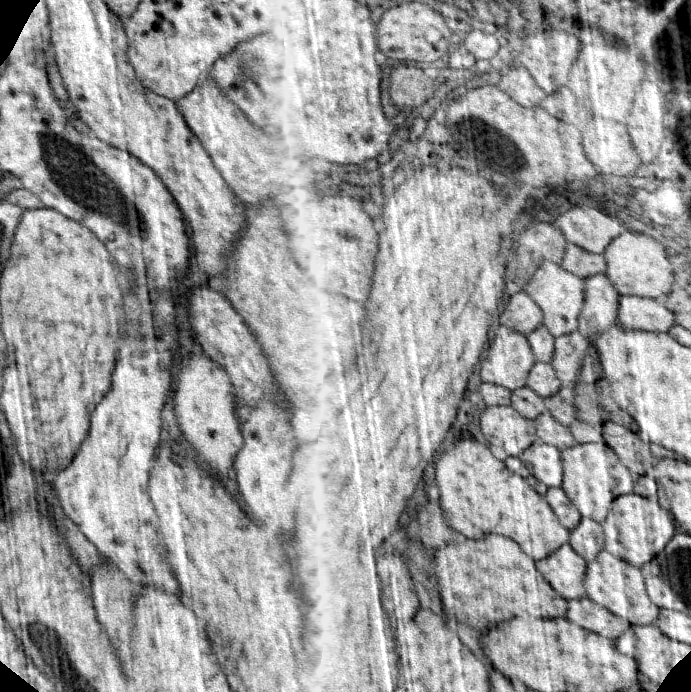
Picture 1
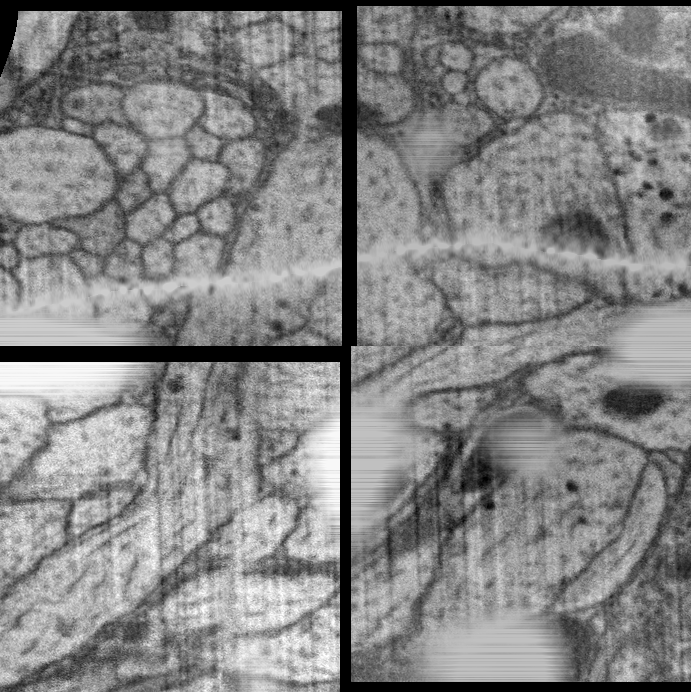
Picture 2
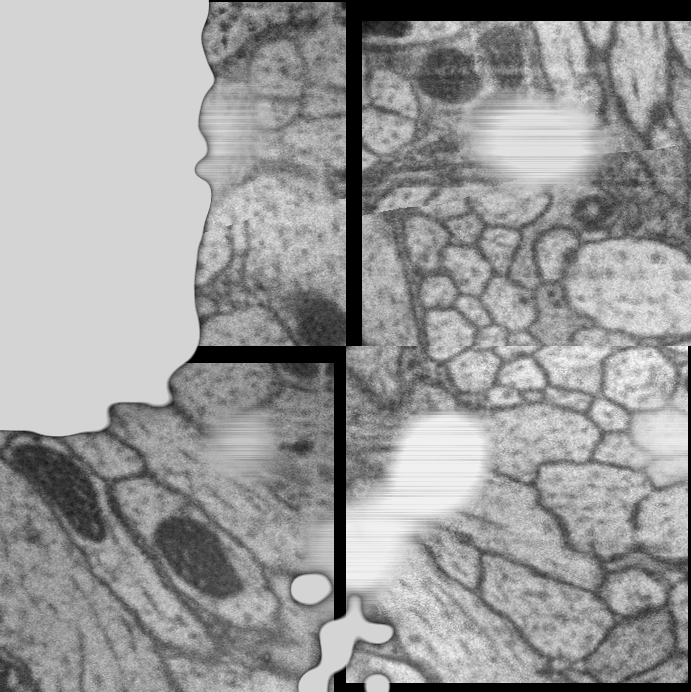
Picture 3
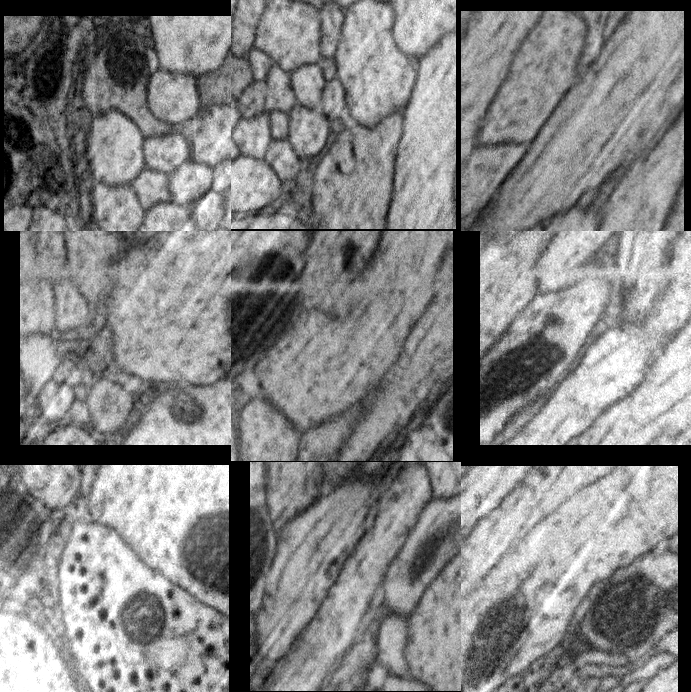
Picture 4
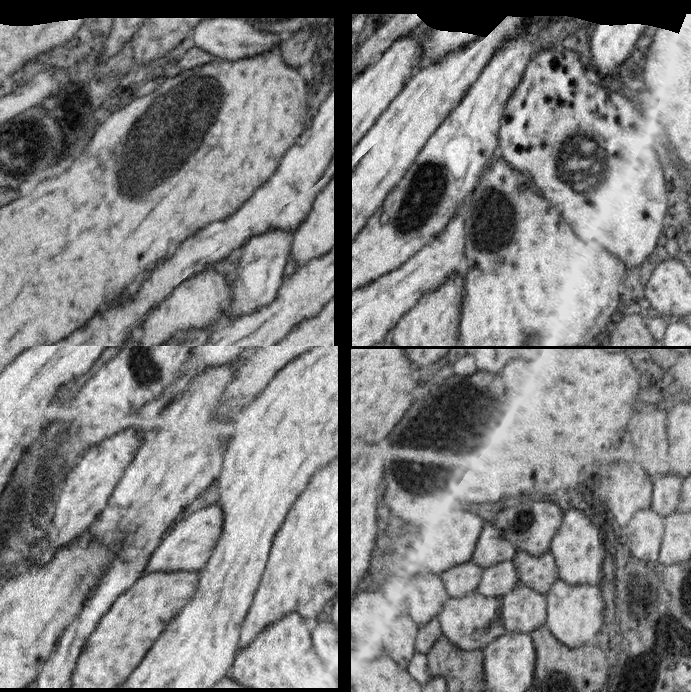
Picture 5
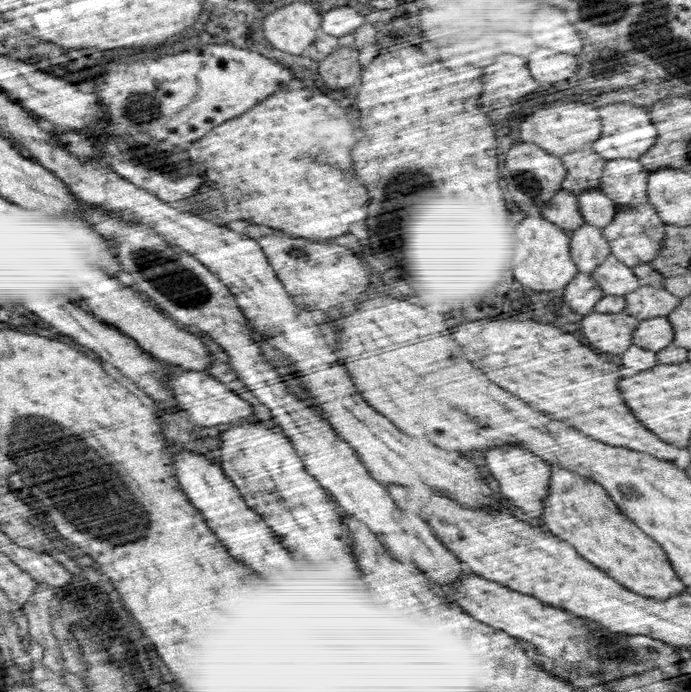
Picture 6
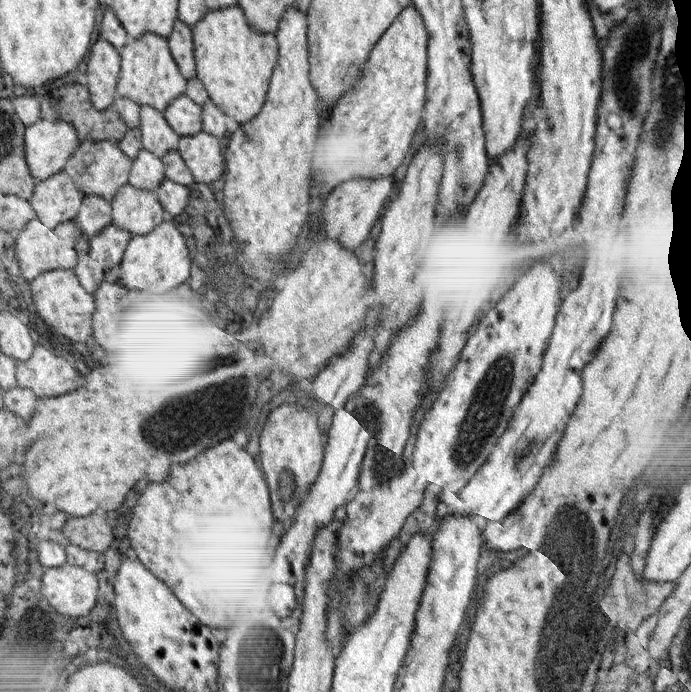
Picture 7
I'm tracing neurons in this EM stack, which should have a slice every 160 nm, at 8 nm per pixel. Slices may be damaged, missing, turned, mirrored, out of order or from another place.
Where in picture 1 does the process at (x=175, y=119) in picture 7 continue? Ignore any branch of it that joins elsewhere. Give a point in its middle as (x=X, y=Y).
(x=546, y=464)

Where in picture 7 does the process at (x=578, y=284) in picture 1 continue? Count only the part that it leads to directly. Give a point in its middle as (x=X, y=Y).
(x=95, y=211)

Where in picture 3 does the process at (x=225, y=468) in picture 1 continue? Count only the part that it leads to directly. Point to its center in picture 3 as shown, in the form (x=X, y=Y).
(x=211, y=568)

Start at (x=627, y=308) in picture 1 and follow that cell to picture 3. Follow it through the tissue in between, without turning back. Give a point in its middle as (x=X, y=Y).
(x=556, y=251)

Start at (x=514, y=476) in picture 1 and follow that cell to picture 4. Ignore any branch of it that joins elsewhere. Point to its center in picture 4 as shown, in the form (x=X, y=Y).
(x=378, y=76)

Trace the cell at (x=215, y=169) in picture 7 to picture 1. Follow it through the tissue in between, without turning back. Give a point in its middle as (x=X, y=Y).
(x=504, y=428)

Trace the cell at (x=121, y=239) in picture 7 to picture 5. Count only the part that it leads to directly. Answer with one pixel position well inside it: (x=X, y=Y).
(x=491, y=551)

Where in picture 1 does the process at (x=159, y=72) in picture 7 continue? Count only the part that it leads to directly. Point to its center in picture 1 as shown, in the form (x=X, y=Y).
(x=596, y=478)

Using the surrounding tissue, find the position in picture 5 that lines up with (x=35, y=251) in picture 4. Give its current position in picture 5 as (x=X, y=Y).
(x=683, y=480)

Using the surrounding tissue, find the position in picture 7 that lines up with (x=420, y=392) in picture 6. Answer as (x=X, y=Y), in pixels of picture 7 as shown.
(x=335, y=314)

